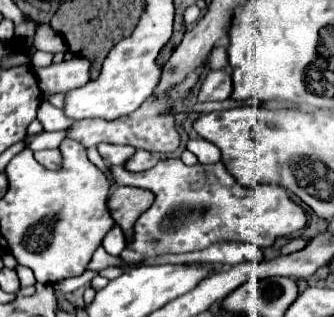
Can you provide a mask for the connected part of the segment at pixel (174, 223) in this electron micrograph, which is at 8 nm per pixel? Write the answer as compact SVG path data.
M168 157L158 161L152 169L142 173L130 173L122 165L110 167L110 175L116 185L130 185L130 187L142 187L154 193L154 204L142 217L134 223L134 235L126 243L126 249L120 253L120 259L124 261L122 267L134 267L150 257L164 255L164 253L188 253L188 251L200 251L220 241L236 241L236 243L252 243L260 249L274 245L278 237L292 235L300 231L306 225L306 215L302 207L298 207L286 193L282 185L252 185L242 187L226 169L222 161L212 165L184 165L178 157Z

